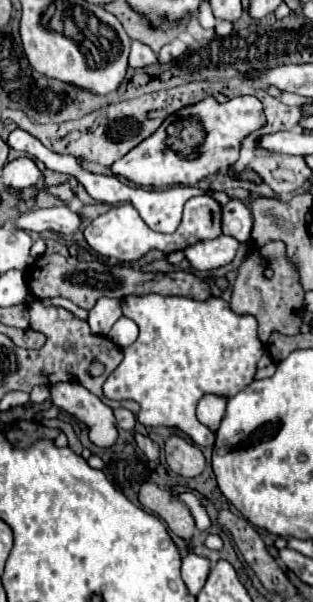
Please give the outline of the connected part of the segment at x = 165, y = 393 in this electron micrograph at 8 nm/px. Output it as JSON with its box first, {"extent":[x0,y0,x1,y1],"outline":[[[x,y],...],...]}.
{"extent":[104,292,264,446],"outline":[[[156,292],[124,296],[122,314],[138,324],[140,334],[134,344],[122,348],[124,360],[104,382],[104,396],[110,400],[124,400],[124,398],[136,400],[140,404],[138,422],[144,426],[178,428],[184,434],[188,434],[196,446],[212,446],[216,442],[216,434],[208,426],[198,422],[196,404],[206,394],[230,398],[254,380],[258,360],[264,354],[264,346],[256,334],[258,330],[256,318],[250,314],[242,316],[232,312],[230,304],[218,296],[210,296],[206,300],[194,300],[182,296],[162,296]]]}

